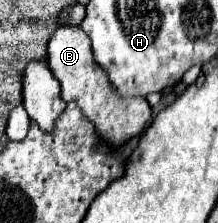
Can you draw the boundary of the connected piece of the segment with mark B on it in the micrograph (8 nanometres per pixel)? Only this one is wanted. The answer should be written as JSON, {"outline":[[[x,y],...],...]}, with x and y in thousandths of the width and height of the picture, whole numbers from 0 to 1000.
{"outline":[[[271,121],[225,184],[225,309],[280,372],[280,435],[298,462],[344,453],[381,516],[427,552],[436,596],[500,650],[564,650],[619,605],[647,605],[693,543],[693,480],[665,435],[555,444],[518,408],[482,318],[445,291],[417,238],[417,175],[372,139],[372,121]]]}

